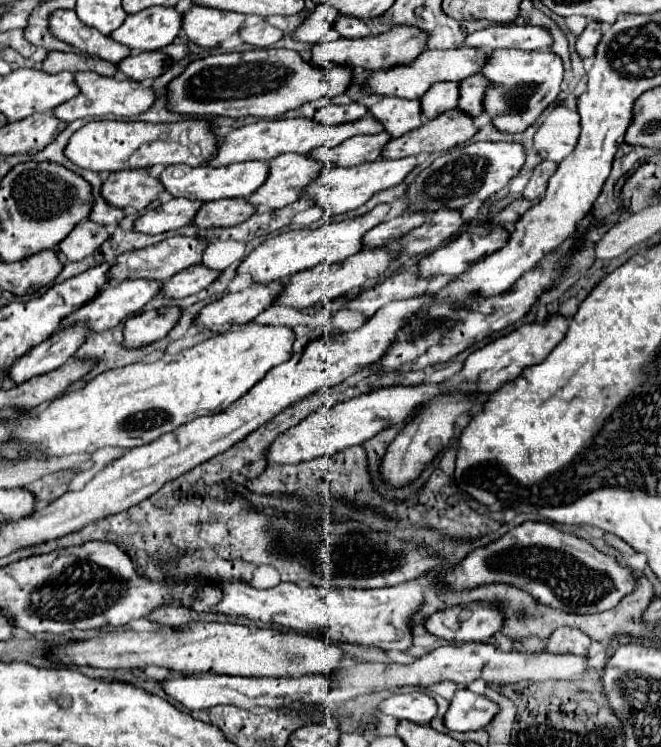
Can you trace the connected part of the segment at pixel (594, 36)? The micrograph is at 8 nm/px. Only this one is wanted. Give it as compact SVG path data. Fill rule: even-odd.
M590 21L588 27L578 35L578 41L576 41L576 51L580 57L594 57L594 51L602 39L602 31L600 31L600 25L598 21Z

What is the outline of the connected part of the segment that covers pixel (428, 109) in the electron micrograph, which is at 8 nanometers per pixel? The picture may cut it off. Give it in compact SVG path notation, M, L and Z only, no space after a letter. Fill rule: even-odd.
M454 81L434 83L424 93L424 97L420 99L420 103L422 103L422 115L428 117L428 119L434 119L442 111L456 109L458 95L460 95L460 83L454 83Z

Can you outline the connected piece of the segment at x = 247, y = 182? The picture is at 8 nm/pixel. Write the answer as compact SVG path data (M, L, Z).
M244 161L244 163L226 165L226 167L172 165L160 175L160 181L172 197L198 199L206 203L226 199L226 197L248 197L266 181L266 163L264 161Z

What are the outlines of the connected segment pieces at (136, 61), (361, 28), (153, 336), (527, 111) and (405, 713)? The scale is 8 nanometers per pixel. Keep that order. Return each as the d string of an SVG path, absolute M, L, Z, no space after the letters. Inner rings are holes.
M154 51L154 53L134 53L126 57L124 61L118 63L118 69L134 79L134 81L146 81L146 79L156 79L166 71L168 55Z
M340 15L334 27L342 33L342 37L348 37L348 39L368 37L370 35L370 27L368 27L368 23L364 19L354 19L354 17Z
M162 307L156 311L132 315L124 325L124 345L142 347L146 343L166 337L174 323L178 323L178 315L182 315L180 307Z
M496 49L482 73L496 83L484 97L484 109L492 115L494 127L502 133L520 133L536 123L540 113L558 99L564 65L554 51L518 51Z
M420 691L396 693L378 705L380 713L390 715L398 721L406 719L406 721L412 721L418 725L430 723L430 719L436 715L436 709L438 707L436 707L434 699L428 697L426 693L420 693Z

